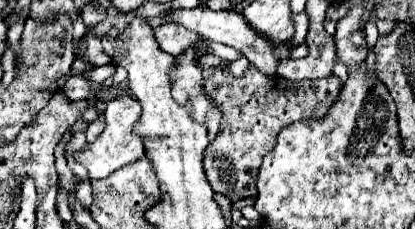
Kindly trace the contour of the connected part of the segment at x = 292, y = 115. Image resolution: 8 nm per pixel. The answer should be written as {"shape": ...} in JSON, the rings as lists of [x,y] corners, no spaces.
{"shape":[[[254,66],[246,70],[242,78],[216,68],[212,76],[204,80],[204,90],[214,98],[222,110],[220,132],[204,152],[204,170],[214,192],[226,194],[232,202],[240,198],[256,198],[256,174],[262,164],[262,156],[270,152],[278,132],[298,120],[320,118],[336,100],[342,88],[342,80],[330,74],[320,80],[290,82],[282,76],[264,76]]]}

